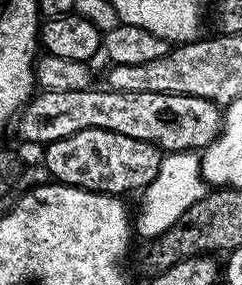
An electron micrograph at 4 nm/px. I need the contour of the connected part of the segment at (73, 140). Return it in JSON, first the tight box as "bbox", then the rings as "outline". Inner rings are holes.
{"bbox":[41,129,164,195],"outline":[[[86,129],[77,131],[77,135],[65,135],[65,139],[49,143],[42,153],[41,164],[48,178],[60,185],[112,195],[128,195],[134,189],[146,189],[149,183],[155,181],[164,158],[164,154],[153,143],[132,139],[129,135],[117,135],[117,131],[100,129]]]}

